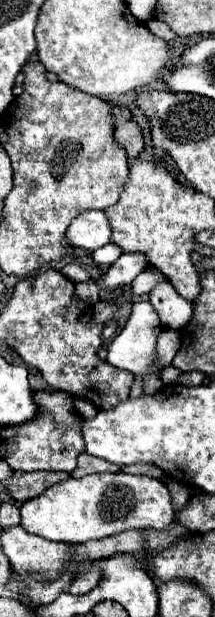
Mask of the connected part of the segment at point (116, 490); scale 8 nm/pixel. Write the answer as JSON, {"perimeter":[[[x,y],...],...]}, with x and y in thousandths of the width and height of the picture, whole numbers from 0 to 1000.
{"perimeter":[[[419,768],[391,775],[316,775],[233,788],[177,807],[149,807],[93,820],[112,859],[205,869],[260,878],[381,882],[409,875],[465,875],[614,856],[781,859],[809,836],[791,794],[763,781],[688,771],[614,768]]]}

